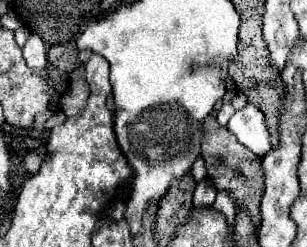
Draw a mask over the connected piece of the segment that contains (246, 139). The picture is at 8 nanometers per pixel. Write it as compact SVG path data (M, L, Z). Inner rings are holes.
M248 103L240 111L236 111L226 127L238 137L238 141L244 147L248 147L258 157L266 155L272 149L270 135L268 135L266 123L264 123L264 113L258 107L254 107L252 103Z

